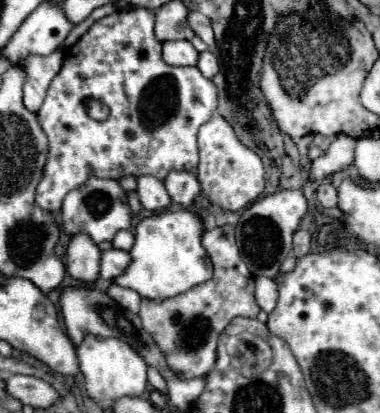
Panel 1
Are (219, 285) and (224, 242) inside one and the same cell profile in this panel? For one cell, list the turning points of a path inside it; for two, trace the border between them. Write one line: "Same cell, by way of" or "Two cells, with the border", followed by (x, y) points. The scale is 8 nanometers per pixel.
Same cell, by way of (218, 271)

